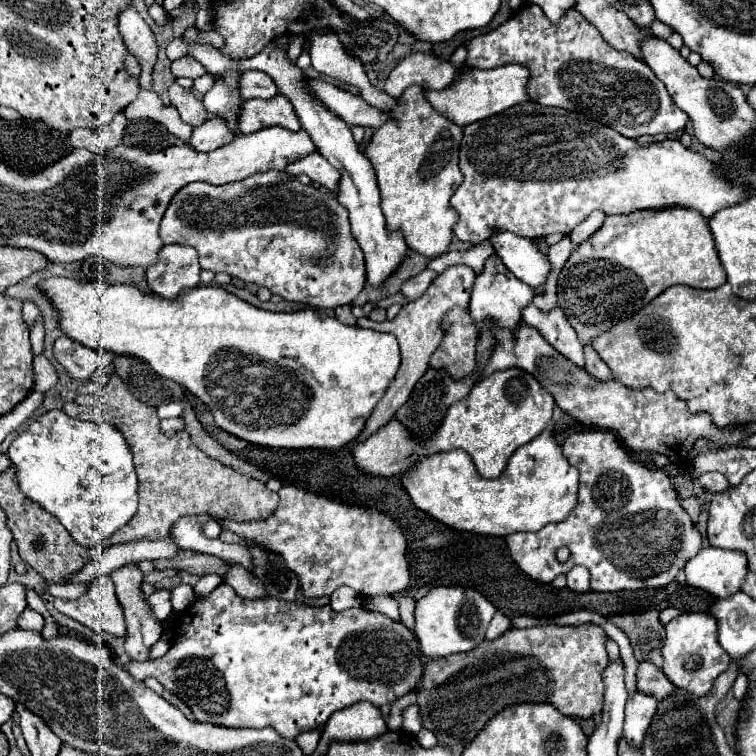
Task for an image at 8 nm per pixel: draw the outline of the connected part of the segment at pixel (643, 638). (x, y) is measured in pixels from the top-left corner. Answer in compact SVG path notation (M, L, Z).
M656 610L640 612L640 614L622 614L608 618L614 626L618 626L630 638L634 658L638 662L652 662L658 668L662 666L662 642L664 642L664 626L658 620Z

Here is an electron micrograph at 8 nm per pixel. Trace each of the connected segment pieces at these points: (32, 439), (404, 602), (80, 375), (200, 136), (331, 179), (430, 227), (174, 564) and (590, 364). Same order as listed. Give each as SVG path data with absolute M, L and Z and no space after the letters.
M50 410L30 424L12 446L8 448L10 462L16 470L16 480L20 492L44 508L48 514L58 518L58 522L70 532L70 536L82 546L96 546L98 542L110 538L116 530L130 522L136 512L136 470L132 464L132 452L120 430L110 424L82 422L74 420L62 410Z
M398 594L396 598L398 598L398 606L400 606L400 620L408 628L412 628L414 626L414 604L416 604L416 600L408 594Z
M60 336L54 342L54 356L66 368L66 372L76 380L90 378L96 372L98 350L86 348L84 344L68 336Z
M214 116L212 120L206 120L204 124L200 124L200 126L194 128L190 146L192 146L194 150L208 152L208 150L216 150L216 148L232 142L236 136L238 136L238 134L230 130L230 126L226 124L224 118Z
M312 152L310 156L306 158L300 158L292 164L288 164L286 168L286 174L288 176L300 176L300 174L306 174L312 182L318 182L322 184L324 188L336 192L336 180L340 176L340 172L336 172L328 160L324 160L324 156L320 156L320 152Z
M410 86L402 94L392 116L394 122L378 128L364 152L376 170L386 228L400 232L412 252L436 258L448 252L458 222L458 212L450 206L450 198L462 182L458 168L462 128L434 110L424 100L420 86Z
M180 550L174 558L154 560L154 568L158 568L158 570L164 570L164 568L186 570L186 572L192 572L192 574L198 574L198 576L204 576L204 574L210 574L210 572L224 576L224 572L226 572L226 564L220 558L190 552L190 550Z
M584 346L584 360L586 360L586 372L596 378L612 378L610 368L600 360L600 356L594 352L592 346Z

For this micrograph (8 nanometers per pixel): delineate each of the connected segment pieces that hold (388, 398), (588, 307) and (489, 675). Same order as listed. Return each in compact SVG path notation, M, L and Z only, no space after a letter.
M456 264L446 268L442 274L438 274L434 278L434 282L428 286L428 290L424 292L422 298L402 306L402 310L398 312L398 316L394 320L384 320L384 322L372 322L368 318L358 318L358 326L360 328L370 328L370 330L380 330L380 332L390 332L398 338L400 344L400 354L402 354L402 364L400 370L396 374L396 378L392 380L392 384L388 386L388 392L384 394L384 400L380 400L380 404L376 404L372 416L368 418L368 428L364 428L364 432L360 434L360 440L366 440L372 432L376 432L380 426L384 426L386 422L392 420L394 412L408 400L414 384L420 380L420 376L426 372L428 368L428 360L430 354L438 348L438 344L444 338L444 316L454 308L468 308L468 300L470 300L470 288L472 288L472 280L474 280L476 272L470 266L464 264Z
M688 208L636 210L622 216L606 216L604 224L580 246L574 248L566 266L558 276L558 306L564 310L570 326L576 330L580 344L590 344L596 336L608 332L618 322L634 316L652 298L674 284L692 288L716 288L726 282L726 272L716 256L714 240L708 230L708 220Z
M542 624L542 626L532 626L532 628L510 628L506 630L502 636L494 638L494 640L482 640L476 648L472 648L472 652L462 652L456 656L446 656L444 660L426 660L426 670L424 670L424 680L420 682L420 686L416 686L416 690L420 692L418 696L418 706L422 710L424 716L424 728L428 728L430 732L434 732L434 736L438 738L438 742L442 746L454 746L454 744L468 744L474 740L474 736L484 728L484 724L502 708L510 706L510 704L522 704L522 702L548 702L552 706L556 706L564 716L570 718L582 718L582 720L596 720L596 716L602 716L602 708L604 708L604 670L608 668L608 654L606 654L606 642L608 642L608 634L604 632L602 626L598 624L580 624L580 626L558 626L558 624Z

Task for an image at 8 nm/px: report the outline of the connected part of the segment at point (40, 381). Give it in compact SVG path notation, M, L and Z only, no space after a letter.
M44 354L34 356L34 370L36 370L34 388L38 388L40 392L48 392L48 390L52 390L58 384L56 368L50 364L50 360Z

